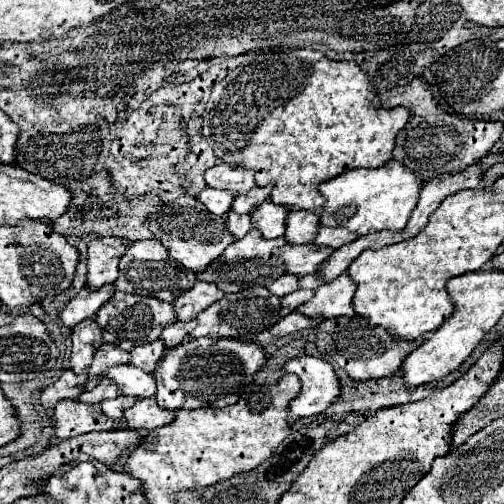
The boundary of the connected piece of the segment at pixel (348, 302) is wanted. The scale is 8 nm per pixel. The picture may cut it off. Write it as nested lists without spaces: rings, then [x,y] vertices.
[[[344,273],[338,279],[334,279],[332,283],[320,285],[314,291],[314,297],[308,303],[300,305],[296,311],[306,317],[320,315],[322,319],[334,319],[340,315],[352,317],[354,315],[354,309],[352,309],[354,291],[356,291],[356,285]]]

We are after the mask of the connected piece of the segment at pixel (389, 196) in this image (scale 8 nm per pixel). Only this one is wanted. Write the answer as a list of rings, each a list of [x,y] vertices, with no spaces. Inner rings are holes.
[[[394,159],[376,169],[350,169],[318,187],[326,199],[320,211],[320,223],[324,227],[344,227],[356,235],[368,235],[384,229],[402,231],[418,203],[420,185],[420,179]]]

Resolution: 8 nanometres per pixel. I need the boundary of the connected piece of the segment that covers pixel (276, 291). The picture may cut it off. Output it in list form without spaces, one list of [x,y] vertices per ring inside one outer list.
[[[282,275],[282,277],[278,277],[274,283],[270,283],[270,293],[272,295],[278,295],[278,297],[284,297],[284,295],[288,295],[288,293],[292,293],[292,291],[296,291],[298,289],[298,277],[296,275]]]

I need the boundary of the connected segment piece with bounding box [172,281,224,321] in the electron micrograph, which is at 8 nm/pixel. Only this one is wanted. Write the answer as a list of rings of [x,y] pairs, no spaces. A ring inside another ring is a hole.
[[[198,281],[192,291],[184,291],[184,295],[178,295],[178,299],[172,305],[174,305],[174,313],[180,321],[190,321],[200,311],[204,311],[206,307],[210,307],[214,301],[218,301],[222,297],[224,297],[224,293],[218,291],[214,283]]]

